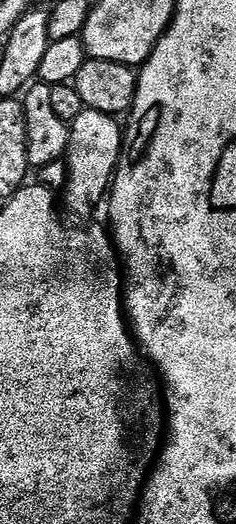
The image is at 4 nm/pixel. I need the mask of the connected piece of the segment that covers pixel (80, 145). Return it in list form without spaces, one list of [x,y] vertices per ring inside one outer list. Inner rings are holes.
[[[84,107],[81,115],[69,123],[71,138],[67,144],[65,160],[68,167],[66,188],[62,190],[61,201],[75,217],[91,217],[99,204],[104,204],[115,180],[119,158],[125,153],[125,129],[114,117],[105,111],[93,111]]]

